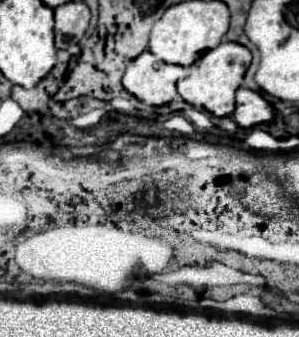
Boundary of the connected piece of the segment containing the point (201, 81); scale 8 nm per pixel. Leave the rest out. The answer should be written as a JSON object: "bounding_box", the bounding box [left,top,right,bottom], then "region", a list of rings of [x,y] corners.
{"bounding_box":[178,42,252,117],"region":[[[222,42],[220,46],[212,48],[210,52],[206,52],[200,60],[196,60],[184,80],[180,80],[178,86],[178,94],[184,98],[184,102],[196,106],[196,108],[204,108],[206,112],[214,114],[216,117],[230,116],[236,108],[234,102],[234,92],[240,88],[242,78],[250,66],[252,54],[246,46],[236,44],[236,42]]]}

